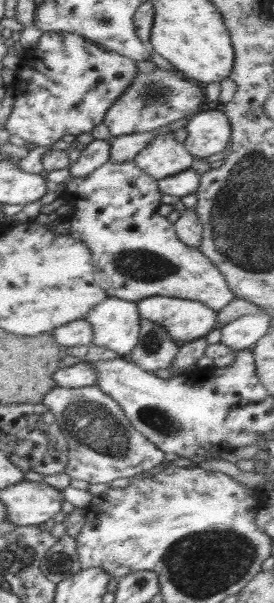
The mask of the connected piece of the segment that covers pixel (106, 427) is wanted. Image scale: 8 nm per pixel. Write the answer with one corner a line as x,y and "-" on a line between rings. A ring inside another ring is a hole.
97,385
73,389
57,386
55,389
51,389
49,393
45,393
42,403
50,412
53,412
59,428
69,437
67,441
68,464
64,472
72,479
81,479
81,481
87,481
93,485
111,483
111,481
121,479
121,477
133,478
135,475
161,464
168,458
164,451
161,451
131,425
129,418
125,416
117,401
103,392

